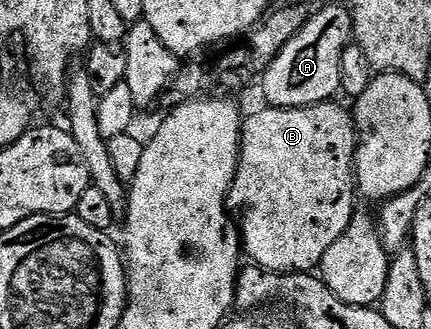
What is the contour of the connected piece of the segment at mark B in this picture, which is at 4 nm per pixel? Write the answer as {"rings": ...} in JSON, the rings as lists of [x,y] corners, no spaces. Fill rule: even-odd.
{"rings":[[[328,102],[325,104],[314,104],[304,108],[273,108],[263,106],[260,112],[255,112],[251,117],[244,119],[241,124],[241,139],[239,141],[239,165],[235,171],[235,181],[231,184],[231,192],[227,195],[227,203],[232,209],[247,208],[243,216],[243,236],[241,235],[241,248],[244,253],[252,256],[258,267],[268,272],[280,274],[307,274],[318,269],[323,260],[325,250],[345,234],[352,216],[357,211],[357,189],[355,187],[355,145],[357,137],[355,134],[355,122],[350,111],[347,112],[339,105],[339,102]]]}

